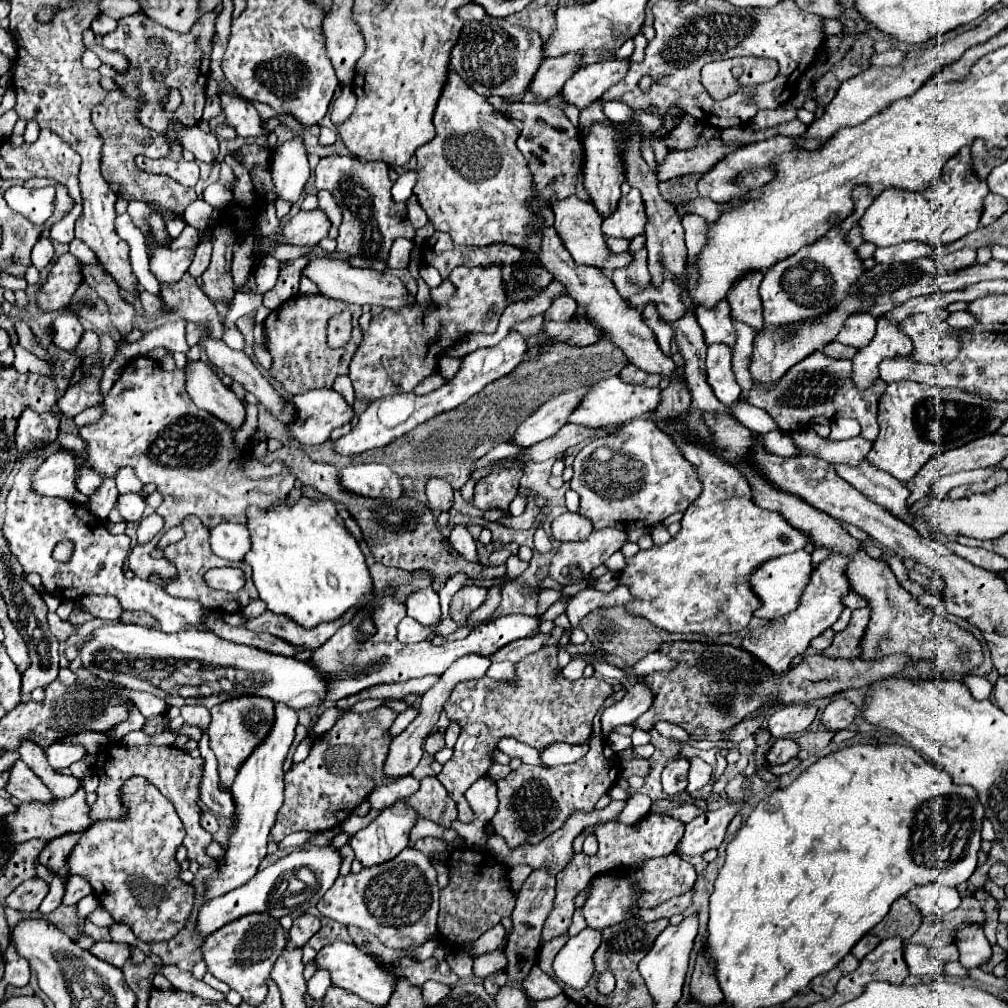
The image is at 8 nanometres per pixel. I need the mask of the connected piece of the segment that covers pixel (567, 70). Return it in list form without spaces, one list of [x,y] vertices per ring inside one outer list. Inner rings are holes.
[[[564,54],[564,58],[544,58],[530,84],[530,90],[542,100],[560,94],[564,82],[576,72],[576,62],[580,62],[576,54]]]

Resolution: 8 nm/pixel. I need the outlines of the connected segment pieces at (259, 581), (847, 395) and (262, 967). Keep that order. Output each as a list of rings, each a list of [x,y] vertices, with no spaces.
[[[288,496],[276,500],[272,506],[268,506],[268,510],[260,510],[258,506],[248,506],[248,522],[246,522],[246,528],[250,532],[250,538],[252,538],[252,550],[248,550],[248,554],[244,556],[244,562],[252,568],[252,580],[254,580],[254,586],[260,594],[260,600],[266,602],[268,610],[276,612],[276,614],[284,614],[288,618],[292,618],[294,622],[306,626],[306,628],[312,628],[320,622],[330,622],[330,620],[336,620],[340,618],[348,608],[352,606],[366,606],[366,604],[372,604],[372,592],[374,592],[374,586],[372,586],[372,578],[370,578],[370,572],[368,572],[368,566],[364,562],[364,554],[356,542],[356,538],[346,530],[344,526],[344,520],[338,516],[338,510],[336,510],[336,504],[328,498],[308,498],[308,496],[302,496],[298,498],[296,502],[290,502]]]
[[[822,350],[812,352],[808,358],[792,366],[780,382],[774,382],[770,388],[760,388],[752,386],[748,394],[748,402],[752,406],[764,408],[776,424],[786,430],[786,432],[796,432],[808,428],[814,418],[854,418],[860,422],[862,438],[874,440],[878,434],[878,424],[876,424],[876,412],[878,412],[878,400],[886,390],[884,380],[874,380],[870,388],[858,390],[856,384],[852,382],[852,360],[838,360],[838,358],[828,358]]]
[[[246,914],[236,922],[222,926],[216,934],[210,934],[202,946],[202,954],[208,970],[218,980],[236,990],[244,1002],[258,1006],[268,992],[266,978],[270,976],[272,964],[280,956],[286,942],[288,940],[282,926],[270,914]]]

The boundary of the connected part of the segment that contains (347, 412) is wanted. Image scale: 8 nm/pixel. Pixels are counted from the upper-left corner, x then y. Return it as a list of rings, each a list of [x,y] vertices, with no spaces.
[[[312,390],[298,396],[286,396],[298,410],[300,420],[290,426],[292,436],[300,444],[322,444],[330,438],[330,430],[340,428],[354,418],[354,408],[336,394],[336,390]]]

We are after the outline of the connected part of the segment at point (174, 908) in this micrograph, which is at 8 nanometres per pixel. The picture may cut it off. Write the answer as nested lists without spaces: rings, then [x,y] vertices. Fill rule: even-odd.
[[[140,776],[128,778],[120,788],[126,816],[118,820],[100,820],[82,834],[66,866],[90,882],[98,902],[116,922],[132,928],[138,940],[170,940],[184,930],[194,908],[194,886],[180,880],[176,850],[184,840],[184,826],[172,806],[156,786]]]

